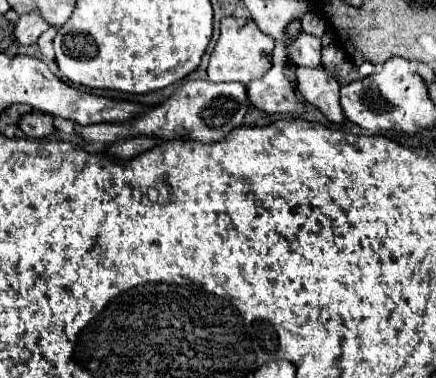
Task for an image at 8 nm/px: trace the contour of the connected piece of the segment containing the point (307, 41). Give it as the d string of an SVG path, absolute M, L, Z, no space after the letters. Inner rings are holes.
M300 33L298 39L294 39L288 45L288 55L294 59L294 63L298 67L314 67L316 69L316 67L322 67L320 49L322 49L322 41L318 37Z

